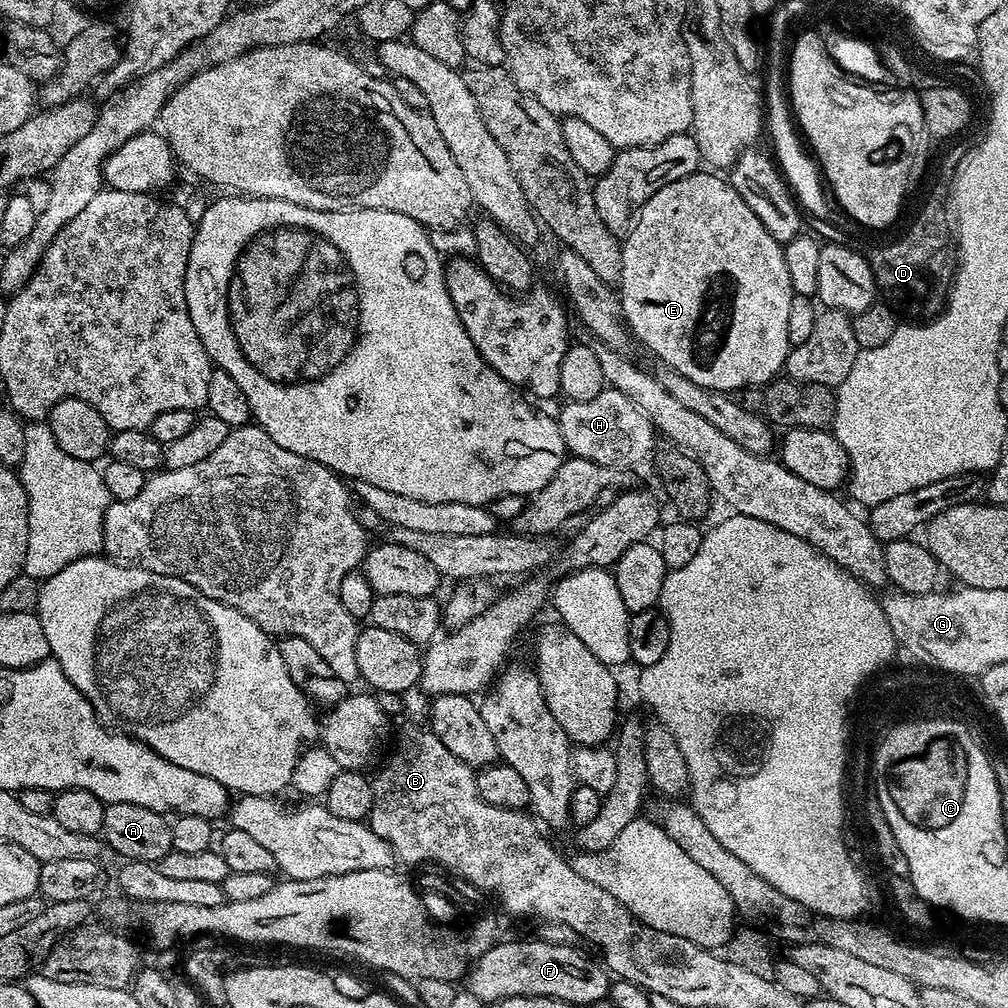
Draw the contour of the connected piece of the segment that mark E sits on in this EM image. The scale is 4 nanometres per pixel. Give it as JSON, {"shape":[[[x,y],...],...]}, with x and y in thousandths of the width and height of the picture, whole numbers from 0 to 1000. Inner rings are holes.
{"shape":[[[691,169],[657,185],[643,199],[635,205],[635,212],[618,239],[617,245],[617,276],[613,283],[615,303],[619,309],[619,316],[625,326],[626,332],[631,333],[652,353],[656,362],[669,366],[673,371],[685,375],[697,385],[709,389],[728,391],[733,385],[758,383],[775,372],[778,360],[782,357],[784,342],[780,331],[780,318],[784,313],[784,300],[788,293],[784,284],[784,272],[780,269],[780,256],[778,247],[756,224],[756,220],[740,204],[740,200],[732,192],[732,188],[717,174],[706,169]]]}

